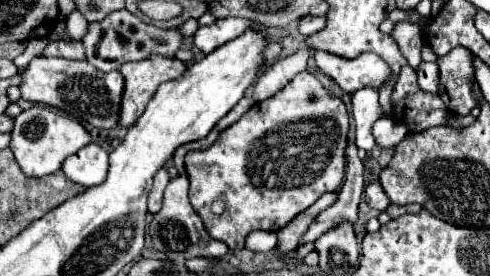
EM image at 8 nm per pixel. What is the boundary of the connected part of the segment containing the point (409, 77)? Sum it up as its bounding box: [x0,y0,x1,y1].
[392,66,450,132]

